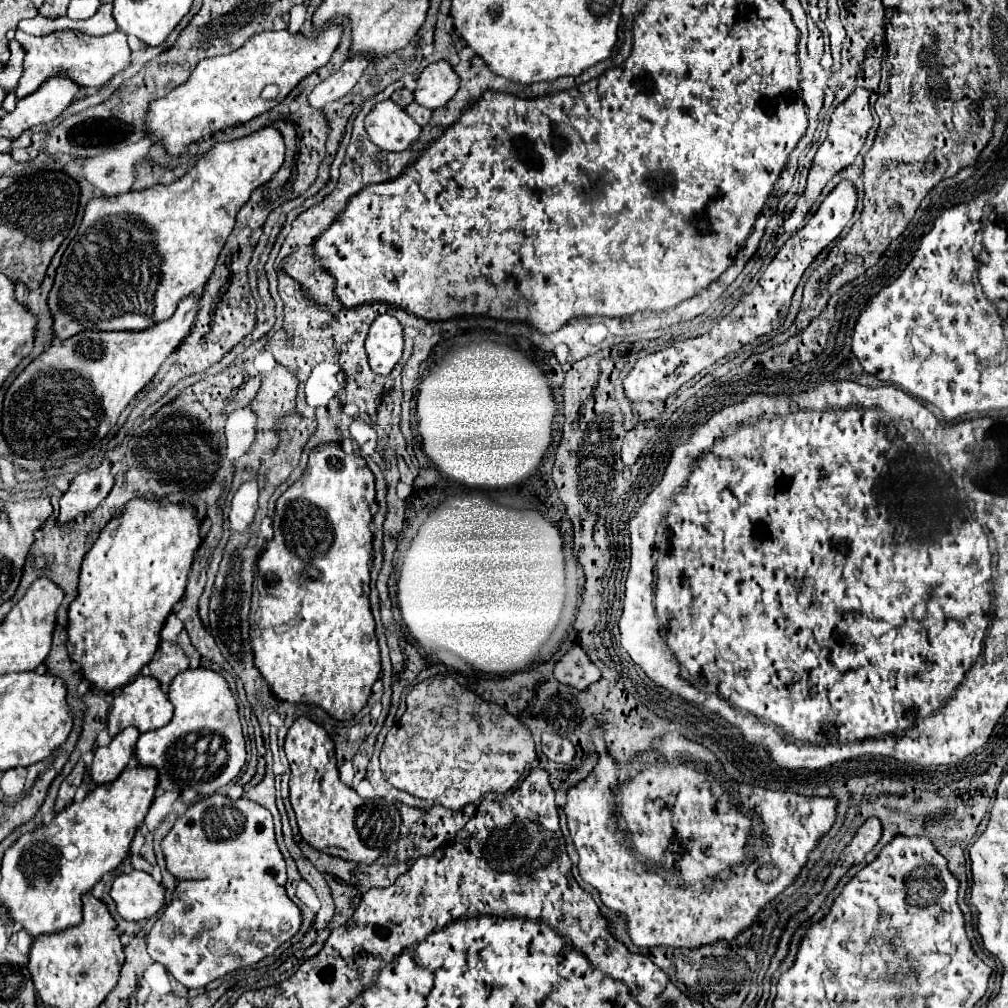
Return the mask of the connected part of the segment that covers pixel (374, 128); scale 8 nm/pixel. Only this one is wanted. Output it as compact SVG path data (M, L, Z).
M393 100L379 102L367 114L365 130L373 144L389 152L407 150L421 134L421 126Z

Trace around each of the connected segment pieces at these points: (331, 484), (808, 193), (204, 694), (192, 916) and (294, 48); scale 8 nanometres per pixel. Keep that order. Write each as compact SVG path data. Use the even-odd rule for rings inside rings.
M337 444L317 446L309 454L309 462L303 476L293 486L289 486L277 500L277 512L273 518L275 538L273 542L267 544L265 552L261 554L257 562L255 582L253 582L249 622L251 622L251 646L255 652L255 666L259 668L259 672L263 674L269 688L279 700L285 700L291 704L317 704L335 720L353 720L353 716L367 706L367 700L371 696L371 686L375 684L381 672L379 644L375 638L375 620L369 608L369 562L373 558L373 534L369 524L373 520L373 514L371 514L373 502L375 502L375 476L369 470L367 462L357 454L345 454L341 446Z
M855 88L851 96L847 96L837 108L835 112L831 114L831 122L829 122L829 130L827 130L827 140L819 146L815 158L813 158L813 164L811 164L811 170L809 170L809 176L807 176L807 186L805 186L805 192L799 196L791 216L785 220L785 232L793 234L797 232L797 228L801 226L801 222L805 220L807 212L811 210L811 206L815 204L817 196L821 194L823 186L835 176L839 174L841 170L845 170L847 166L851 166L855 162L855 156L859 154L859 150L863 148L865 144L865 138L869 134L873 126L873 116L869 112L869 92L865 88Z
M187 668L185 672L177 674L175 680L169 686L169 700L175 706L173 720L159 728L151 730L139 736L135 754L139 758L139 764L143 766L153 766L159 770L159 786L163 790L195 790L197 794L213 794L217 788L229 784L245 764L245 740L241 732L241 722L239 722L239 712L235 698L225 682L225 678L209 668Z
M237 878L225 880L183 880L173 892L171 904L165 908L163 916L153 924L147 938L149 956L163 964L167 972L189 990L205 988L209 982L223 978L225 974L257 964L259 960L273 956L273 952L289 942L301 928L301 910L287 896L281 884L247 884Z
M331 24L313 38L305 38L301 32L293 34L289 30L271 30L255 34L227 56L201 60L185 84L177 86L165 98L159 98L149 106L147 134L157 138L169 154L177 156L195 140L229 126L249 122L251 118L277 106L305 76L325 66L339 46L341 36L341 24ZM271 84L279 88L279 94L275 98L263 98L263 90Z

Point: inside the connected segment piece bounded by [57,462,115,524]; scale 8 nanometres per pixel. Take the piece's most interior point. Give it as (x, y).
(90, 487)

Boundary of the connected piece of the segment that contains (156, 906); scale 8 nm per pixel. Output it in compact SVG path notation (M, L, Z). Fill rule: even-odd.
M141 870L119 874L109 894L115 900L121 918L135 922L155 916L165 904L165 886Z

